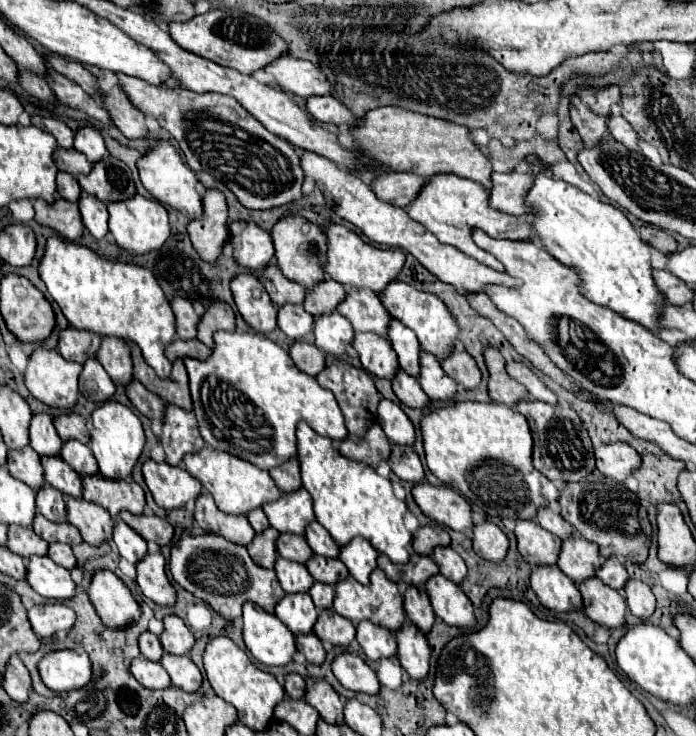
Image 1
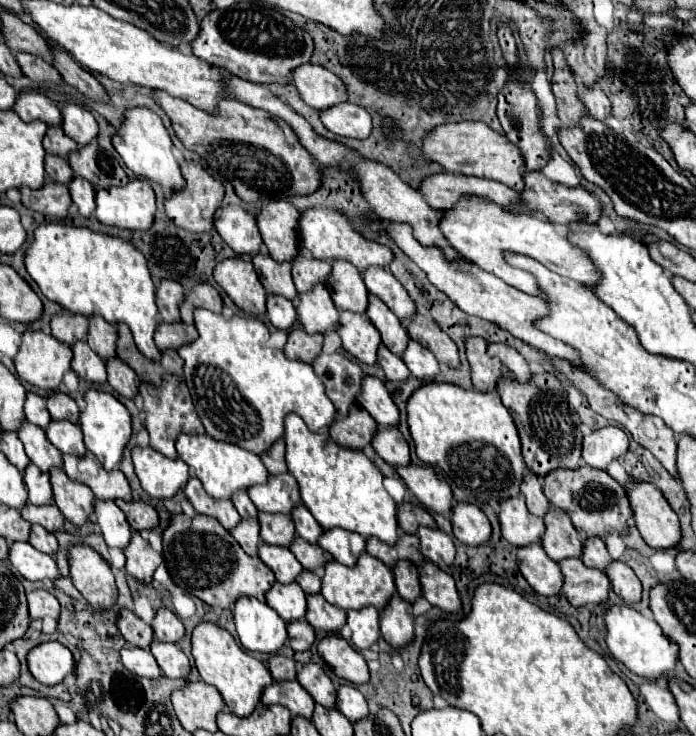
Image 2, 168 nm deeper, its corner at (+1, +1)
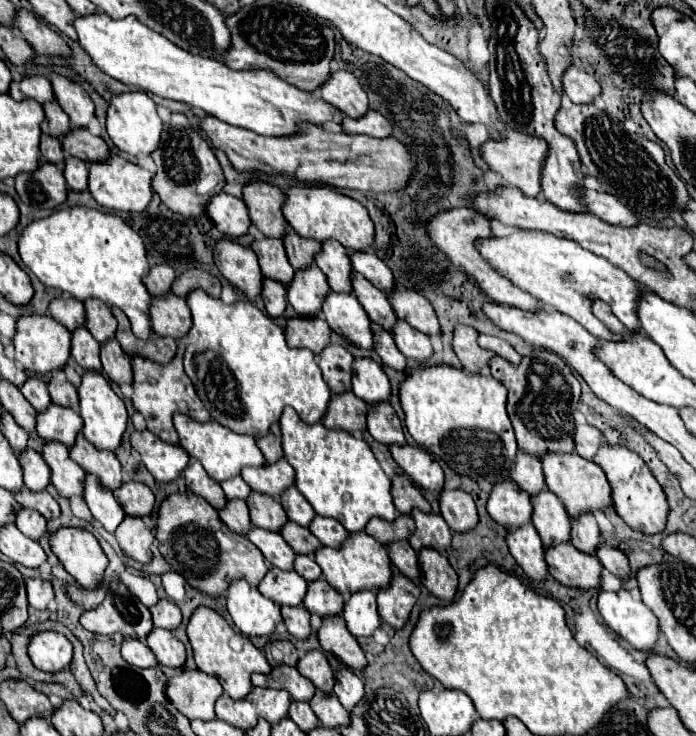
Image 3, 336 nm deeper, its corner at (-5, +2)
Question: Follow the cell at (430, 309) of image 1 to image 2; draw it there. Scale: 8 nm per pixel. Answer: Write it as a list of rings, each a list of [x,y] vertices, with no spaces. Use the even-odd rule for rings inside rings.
[[[367,269],[363,279],[369,293],[379,297],[401,321],[411,319],[417,313],[417,305],[389,269]]]

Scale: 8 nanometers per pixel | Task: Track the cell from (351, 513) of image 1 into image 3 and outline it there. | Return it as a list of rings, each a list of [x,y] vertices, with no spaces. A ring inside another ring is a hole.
[[[291,408],[283,410],[279,426],[285,460],[295,470],[295,486],[319,516],[339,520],[347,532],[363,530],[371,516],[383,520],[399,516],[391,498],[391,480],[363,438],[355,438],[345,430],[329,430],[321,422],[305,424]]]

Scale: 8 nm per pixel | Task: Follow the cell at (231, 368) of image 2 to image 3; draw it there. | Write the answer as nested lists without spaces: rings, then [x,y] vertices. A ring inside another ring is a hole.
[[[197,288],[187,294],[187,304],[193,314],[193,326],[187,332],[187,350],[185,350],[185,372],[191,378],[199,398],[211,412],[211,418],[219,424],[231,428],[233,432],[251,434],[255,438],[269,432],[271,422],[279,420],[285,406],[299,408],[299,416],[307,424],[321,422],[327,404],[331,400],[331,390],[327,388],[321,370],[315,362],[315,354],[307,348],[289,348],[285,342],[283,330],[263,314],[253,302],[237,300],[225,304],[221,298],[209,296],[205,290]]]

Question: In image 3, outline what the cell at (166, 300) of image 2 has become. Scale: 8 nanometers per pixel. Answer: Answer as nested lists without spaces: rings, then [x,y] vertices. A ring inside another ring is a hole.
[[[167,264],[151,266],[151,270],[143,276],[143,284],[147,292],[153,296],[163,296],[165,292],[169,292],[173,280],[175,280],[175,270]]]

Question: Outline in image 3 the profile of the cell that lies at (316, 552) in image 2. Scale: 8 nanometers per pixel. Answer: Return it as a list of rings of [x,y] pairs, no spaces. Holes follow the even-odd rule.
[[[291,520],[279,532],[285,538],[285,542],[293,548],[295,554],[313,554],[317,548],[321,548],[321,542],[307,528]]]

